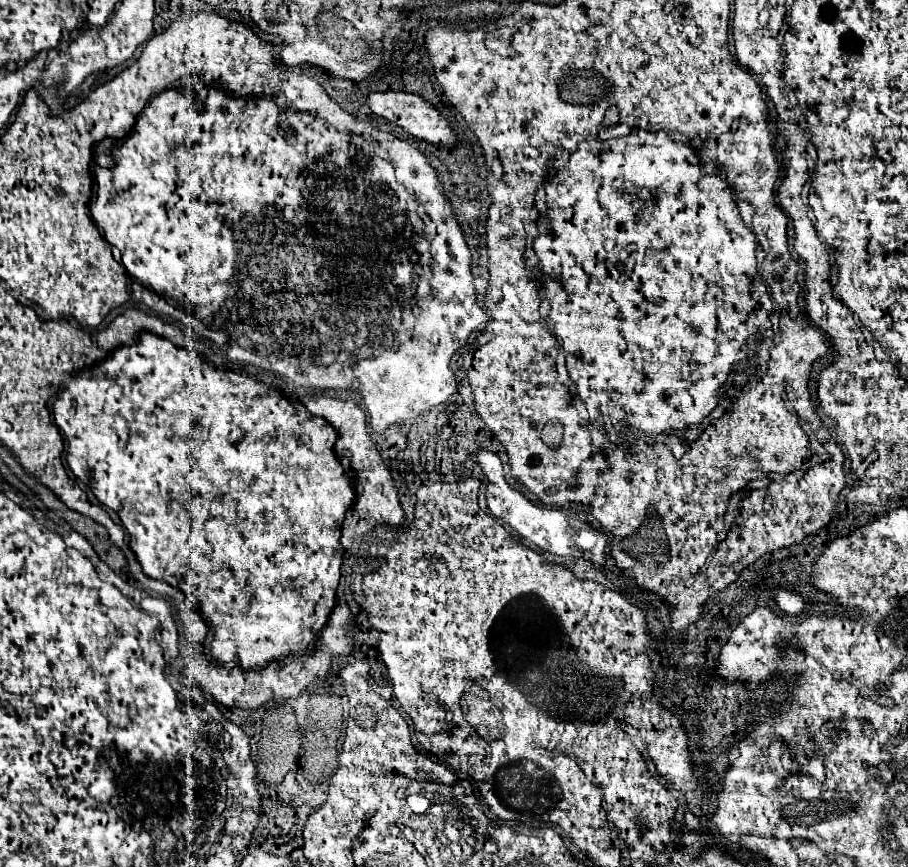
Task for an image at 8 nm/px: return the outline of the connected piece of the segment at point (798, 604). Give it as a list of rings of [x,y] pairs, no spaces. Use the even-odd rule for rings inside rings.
[[[773,589],[771,593],[773,593],[773,597],[775,597],[779,609],[785,611],[787,615],[797,615],[797,613],[801,613],[801,611],[807,607],[807,601],[805,601],[799,593],[795,593],[795,591]]]

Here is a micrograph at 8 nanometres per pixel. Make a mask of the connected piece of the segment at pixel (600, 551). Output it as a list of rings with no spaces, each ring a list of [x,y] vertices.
[[[477,449],[477,463],[481,465],[483,475],[487,477],[487,507],[499,521],[511,525],[521,537],[533,541],[541,551],[549,551],[559,557],[581,557],[583,555],[585,559],[591,559],[595,563],[605,561],[607,537],[603,533],[591,529],[587,523],[581,523],[575,517],[565,515],[563,511],[537,507],[533,501],[529,501],[523,493],[519,493],[505,481],[503,465],[495,453]]]

